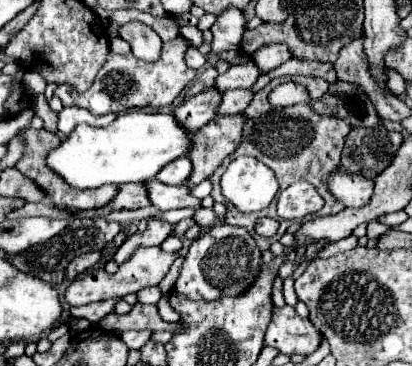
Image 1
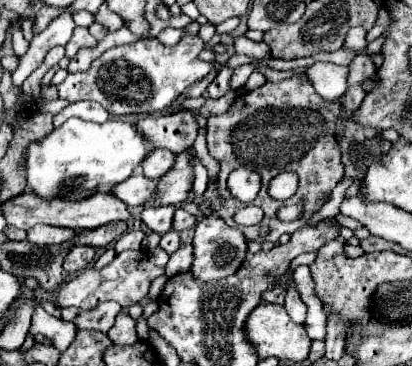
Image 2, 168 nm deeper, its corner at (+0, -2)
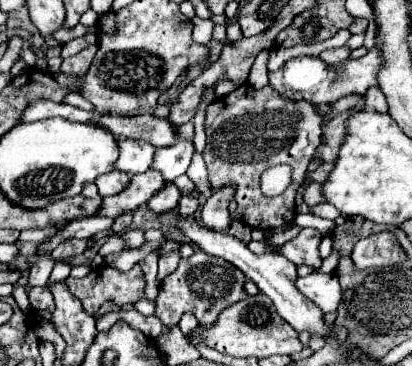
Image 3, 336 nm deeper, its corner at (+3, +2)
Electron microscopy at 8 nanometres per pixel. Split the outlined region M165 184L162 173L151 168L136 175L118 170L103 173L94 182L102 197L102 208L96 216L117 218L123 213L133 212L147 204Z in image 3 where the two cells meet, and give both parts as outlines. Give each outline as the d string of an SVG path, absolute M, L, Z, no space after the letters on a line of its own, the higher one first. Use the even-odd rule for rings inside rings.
M151 168L145 173L131 175L130 184L127 184L123 192L102 198L102 208L96 216L117 218L123 213L133 212L138 207L147 204L165 184L166 179L163 178L162 173Z
M114 170L110 173L103 173L102 176L97 176L94 185L96 185L100 197L110 197L123 192L123 189L127 188L127 184L130 184L130 177L130 173Z

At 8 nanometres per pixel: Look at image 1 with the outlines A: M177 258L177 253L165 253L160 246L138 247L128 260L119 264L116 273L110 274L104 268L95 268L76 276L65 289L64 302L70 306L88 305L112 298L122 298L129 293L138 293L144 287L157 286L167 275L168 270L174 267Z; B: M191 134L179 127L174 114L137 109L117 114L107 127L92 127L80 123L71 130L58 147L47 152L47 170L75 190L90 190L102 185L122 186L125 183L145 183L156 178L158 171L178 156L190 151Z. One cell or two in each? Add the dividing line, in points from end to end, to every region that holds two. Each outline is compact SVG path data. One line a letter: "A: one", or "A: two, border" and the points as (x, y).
A: one
B: one

